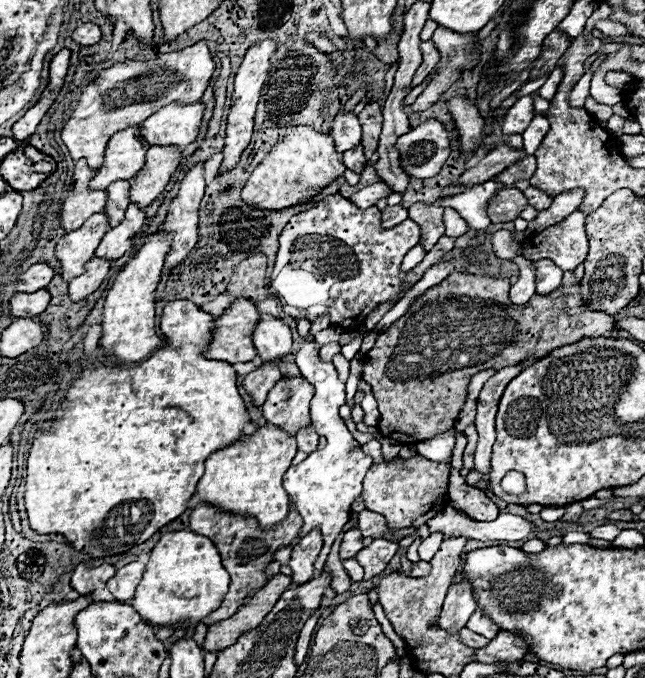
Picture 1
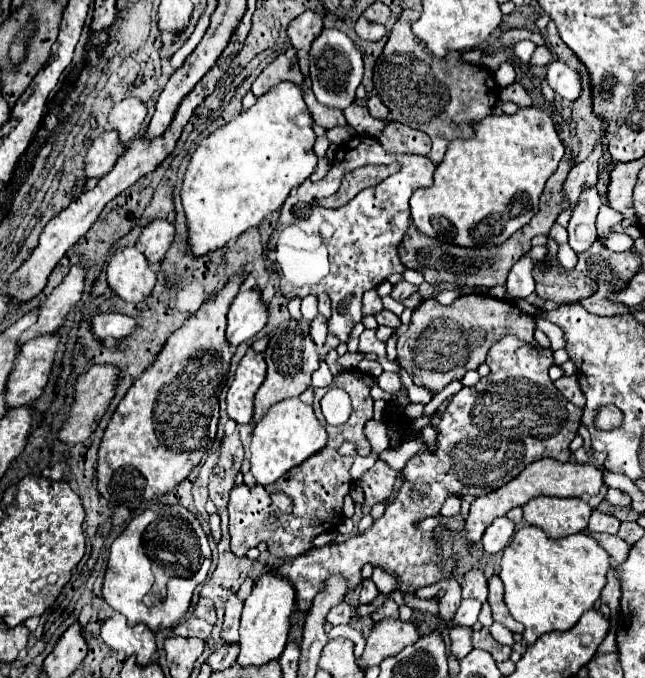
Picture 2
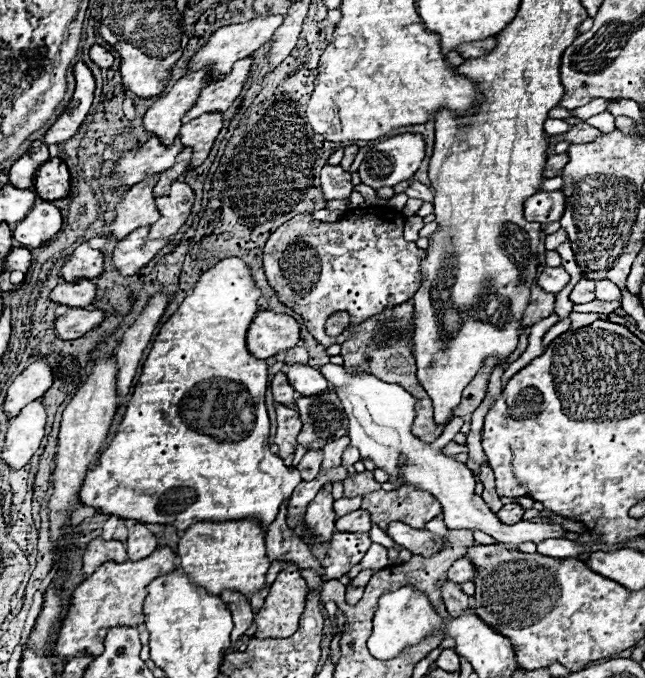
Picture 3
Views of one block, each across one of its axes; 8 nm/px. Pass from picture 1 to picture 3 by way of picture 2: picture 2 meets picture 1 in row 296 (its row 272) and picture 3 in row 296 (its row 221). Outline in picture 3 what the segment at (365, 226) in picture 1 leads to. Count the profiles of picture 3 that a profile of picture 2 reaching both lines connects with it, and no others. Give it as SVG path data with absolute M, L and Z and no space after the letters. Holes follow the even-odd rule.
M370 206L364 208L364 224L354 212L336 222L320 222L310 214L294 216L268 238L264 246L264 272L278 300L292 308L304 320L308 332L328 348L348 340L354 326L374 314L408 302L420 286L420 262L424 256L426 250L404 240L404 216L400 212L386 206ZM362 228L364 238L358 238ZM338 310L350 314L352 330L332 338L324 332L324 322Z

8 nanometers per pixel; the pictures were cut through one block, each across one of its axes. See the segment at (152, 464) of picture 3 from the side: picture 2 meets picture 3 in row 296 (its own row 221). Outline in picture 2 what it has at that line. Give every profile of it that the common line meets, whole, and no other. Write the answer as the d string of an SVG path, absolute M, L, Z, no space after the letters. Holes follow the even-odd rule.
M280 82L278 86L270 88L256 100L252 108L240 112L234 120L206 136L188 162L180 194L186 212L190 252L194 256L204 256L208 252L220 250L244 230L258 226L262 218L278 210L288 198L290 190L300 186L316 168L318 158L312 150L314 138L316 134L312 130L312 118L308 116L302 90L292 82Z

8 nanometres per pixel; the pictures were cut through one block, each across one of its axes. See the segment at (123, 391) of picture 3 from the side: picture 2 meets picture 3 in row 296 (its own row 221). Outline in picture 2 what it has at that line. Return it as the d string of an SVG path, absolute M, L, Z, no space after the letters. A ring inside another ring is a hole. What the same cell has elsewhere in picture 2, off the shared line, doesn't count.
M152 220L140 234L144 256L150 264L160 264L174 240L174 226L168 220Z

